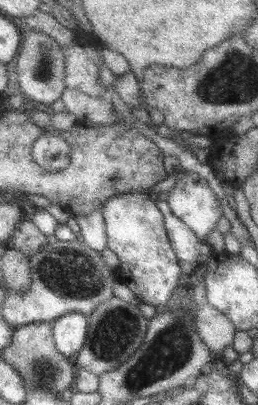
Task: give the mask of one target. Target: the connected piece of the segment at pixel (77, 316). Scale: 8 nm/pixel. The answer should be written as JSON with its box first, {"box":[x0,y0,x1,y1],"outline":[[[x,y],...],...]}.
{"box":[53,312,90,357],"outline":[[[71,312],[53,323],[54,338],[59,352],[70,357],[79,353],[87,342],[90,319],[79,312]]]}

